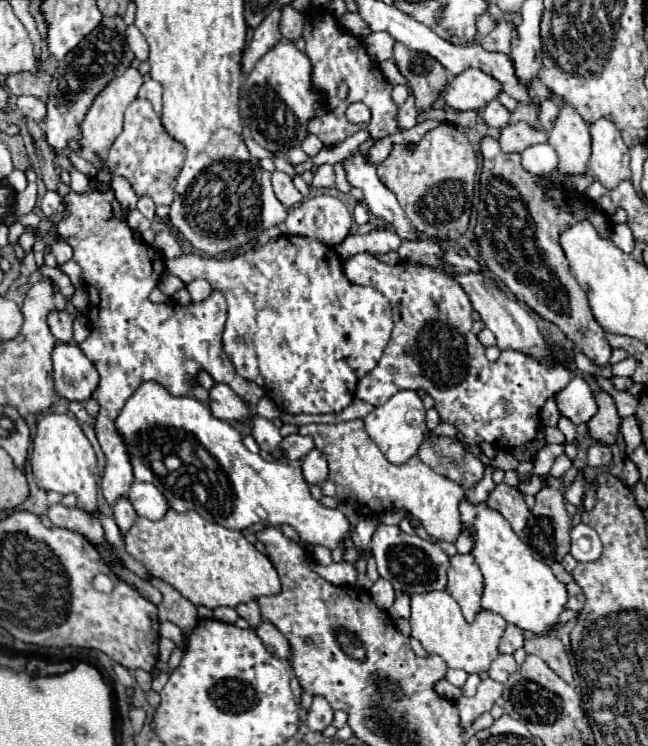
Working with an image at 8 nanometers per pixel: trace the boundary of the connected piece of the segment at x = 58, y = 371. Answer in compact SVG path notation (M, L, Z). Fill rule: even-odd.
M57 343L53 353L55 393L67 401L87 401L97 389L97 369L75 343Z

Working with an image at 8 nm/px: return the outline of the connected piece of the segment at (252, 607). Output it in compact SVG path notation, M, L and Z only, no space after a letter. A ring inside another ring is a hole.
M249 601L249 603L241 603L235 607L235 611L239 613L239 617L243 617L251 629L257 629L257 625L263 623L261 613L259 613L259 605L257 601Z

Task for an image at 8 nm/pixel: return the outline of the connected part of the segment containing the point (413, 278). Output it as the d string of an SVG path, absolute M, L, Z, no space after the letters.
M357 253L351 259L343 263L345 275L351 283L367 285L383 293L393 309L393 321L395 329L391 335L389 345L383 351L381 361L377 367L367 373L355 391L355 397L369 405L383 405L391 395L403 391L403 389L425 389L435 399L435 409L439 411L441 423L451 423L461 433L461 443L465 447L479 445L479 443L491 443L499 449L515 449L521 447L537 437L539 425L541 425L541 407L547 399L555 397L569 381L571 371L565 365L567 363L567 351L555 343L551 347L549 363L541 363L535 357L529 357L521 351L501 351L497 361L487 361L485 347L477 341L477 335L473 333L473 319L471 319L471 303L467 293L461 289L459 283L455 283L449 275L437 273L431 267L425 265L413 265L407 261L401 261L397 265L385 265L377 257L369 253Z

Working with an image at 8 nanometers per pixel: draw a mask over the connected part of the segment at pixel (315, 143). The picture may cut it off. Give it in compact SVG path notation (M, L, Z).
M309 134L301 145L303 145L306 153L314 153L316 155L321 151L323 143L316 135Z

